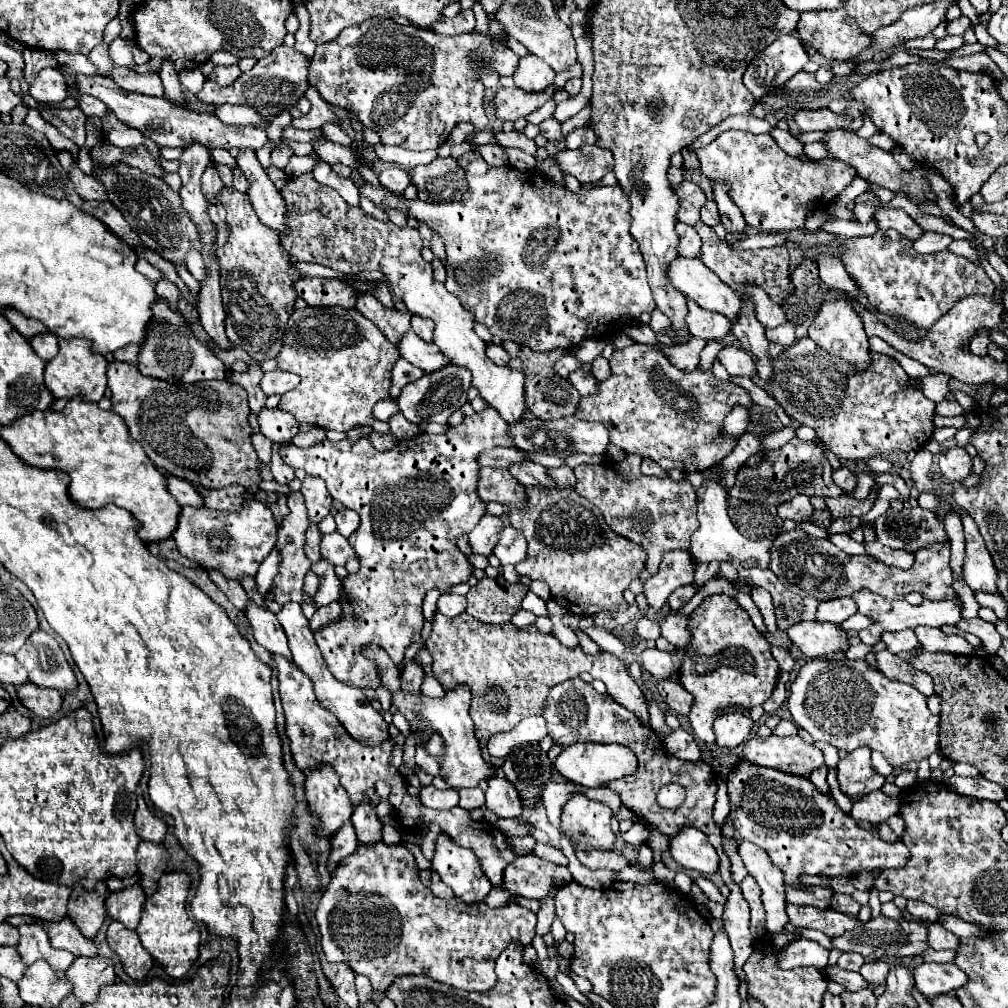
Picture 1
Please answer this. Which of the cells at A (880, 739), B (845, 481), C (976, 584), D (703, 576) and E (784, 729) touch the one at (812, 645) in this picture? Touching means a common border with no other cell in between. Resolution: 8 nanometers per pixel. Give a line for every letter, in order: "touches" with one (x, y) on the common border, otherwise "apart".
A: touches (819, 658)
B: apart
C: apart
D: apart
E: apart

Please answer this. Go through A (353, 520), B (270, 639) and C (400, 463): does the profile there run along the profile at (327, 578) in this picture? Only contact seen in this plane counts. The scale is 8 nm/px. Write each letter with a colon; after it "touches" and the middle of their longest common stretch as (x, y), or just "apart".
A: apart
B: apart
C: touches (340, 590)

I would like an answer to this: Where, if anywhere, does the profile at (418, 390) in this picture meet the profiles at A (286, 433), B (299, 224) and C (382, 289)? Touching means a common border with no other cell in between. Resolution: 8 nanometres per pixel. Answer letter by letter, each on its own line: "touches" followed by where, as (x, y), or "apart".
A: apart
B: touches (467, 369)
C: apart

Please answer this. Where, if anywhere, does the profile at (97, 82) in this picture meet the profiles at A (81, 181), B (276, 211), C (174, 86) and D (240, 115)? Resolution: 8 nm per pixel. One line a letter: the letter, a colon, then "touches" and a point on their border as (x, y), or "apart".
A: apart
B: touches (248, 147)
C: touches (172, 102)
D: touches (235, 126)

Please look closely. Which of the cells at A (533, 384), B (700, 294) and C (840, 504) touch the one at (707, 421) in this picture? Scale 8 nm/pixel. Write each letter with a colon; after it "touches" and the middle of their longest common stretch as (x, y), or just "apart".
A: touches (577, 405)
B: apart
C: apart

